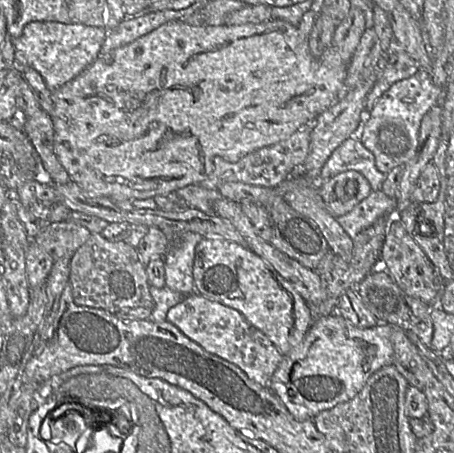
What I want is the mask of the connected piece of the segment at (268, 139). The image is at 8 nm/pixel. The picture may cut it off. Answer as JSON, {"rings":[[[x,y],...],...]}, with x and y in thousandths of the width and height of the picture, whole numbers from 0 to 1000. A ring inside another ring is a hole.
{"rings":[[[597,42],[573,53],[469,57],[427,57],[407,46],[381,44],[280,99],[220,121],[172,168],[115,201],[117,331],[154,400],[167,404],[189,428],[233,435],[249,446],[363,430],[414,408],[441,408],[471,375],[476,347],[522,358],[562,331],[608,318],[648,291],[683,280],[694,263],[760,203],[764,155],[767,143],[756,137],[733,99],[696,128],[683,110],[681,88],[654,60],[628,44]]]}

